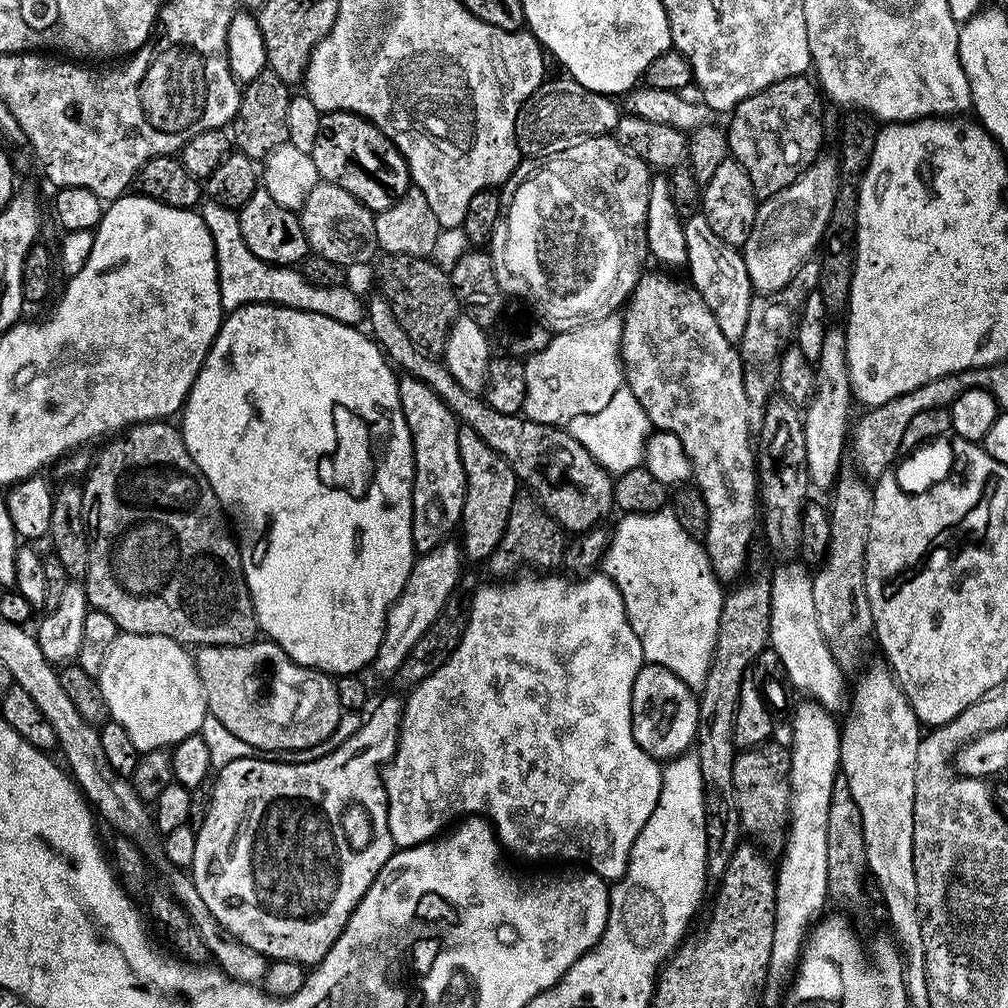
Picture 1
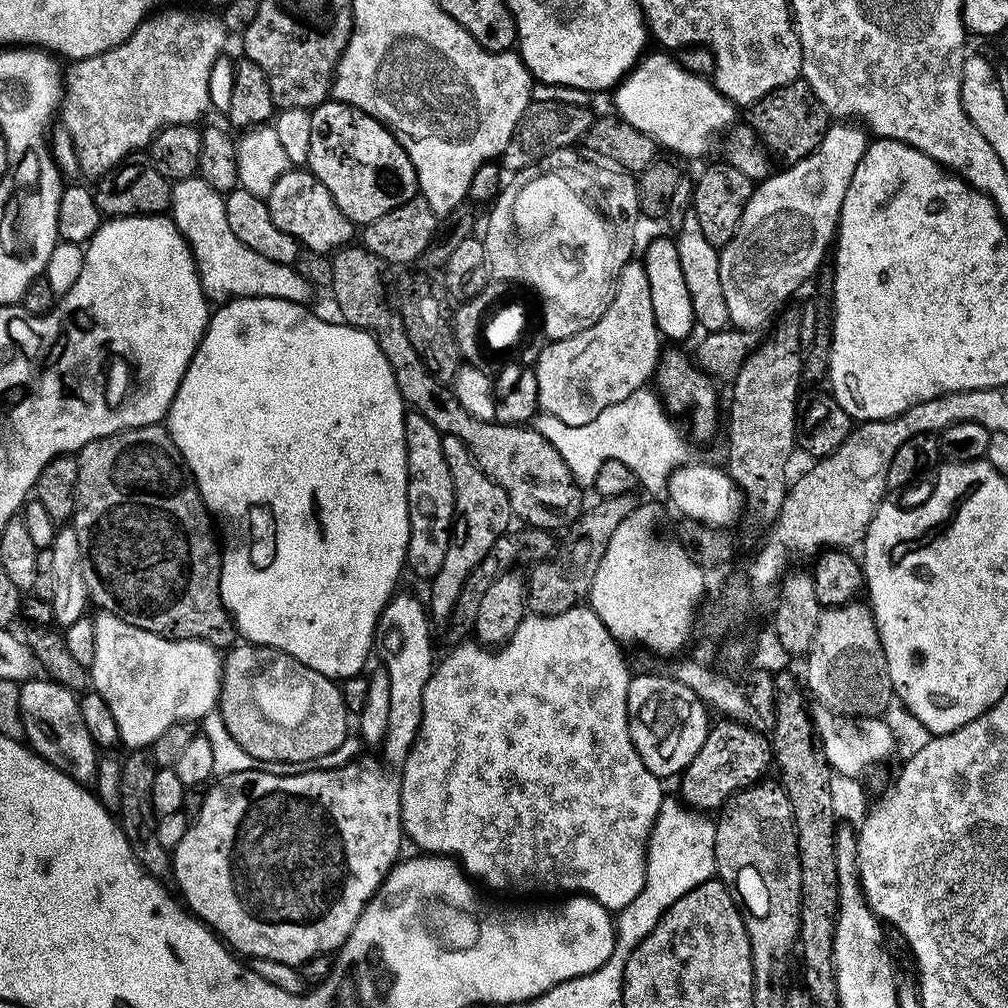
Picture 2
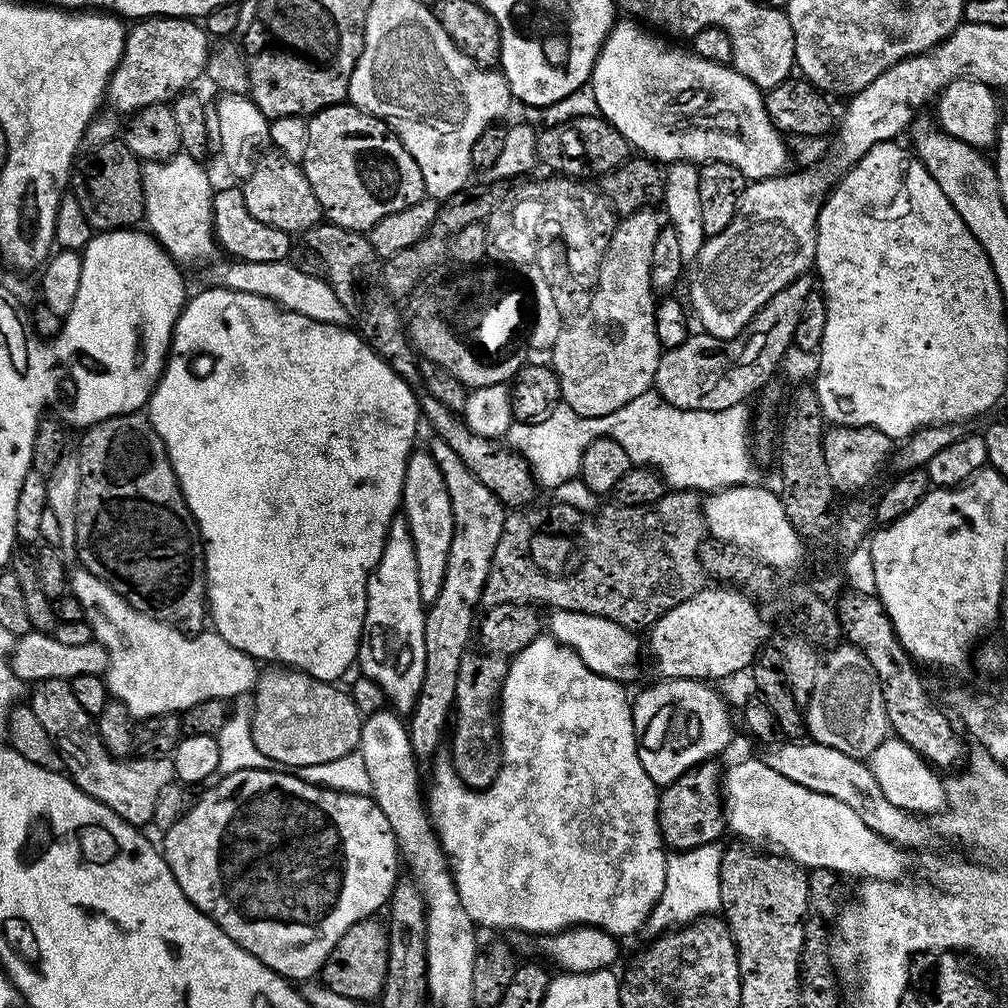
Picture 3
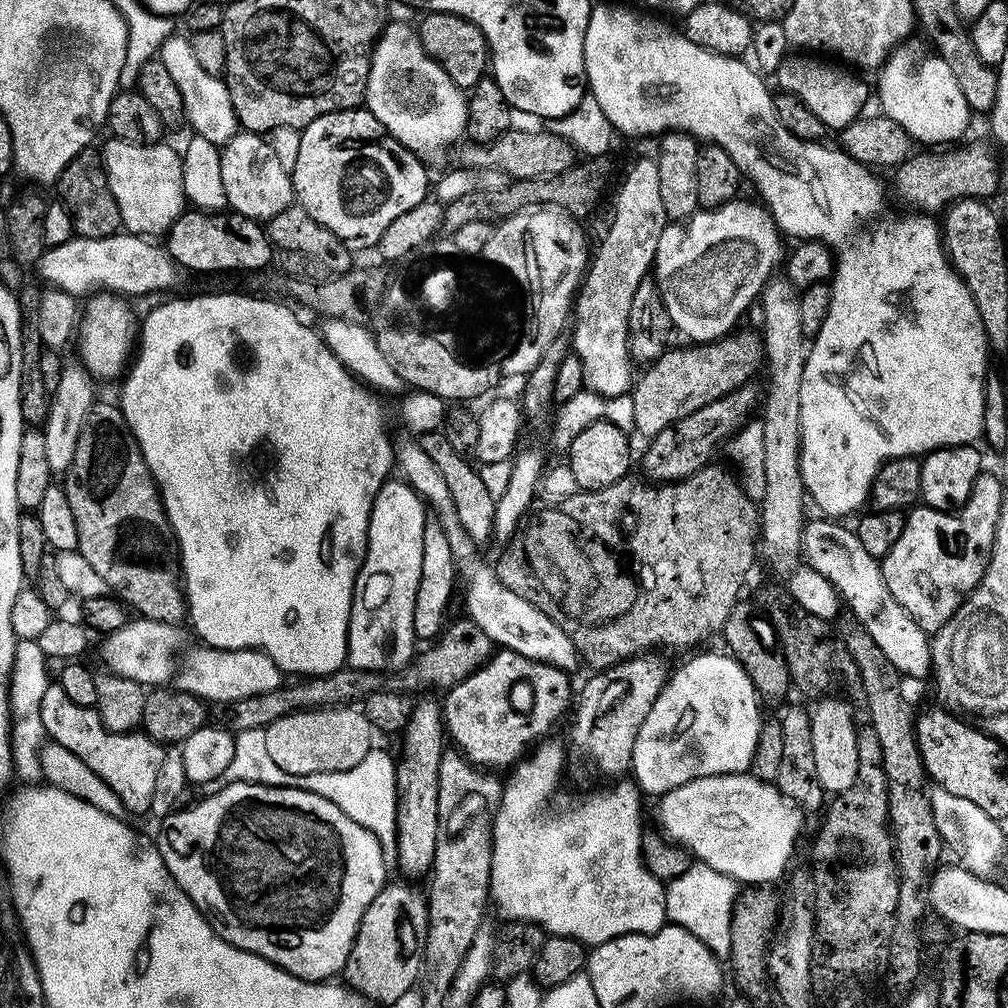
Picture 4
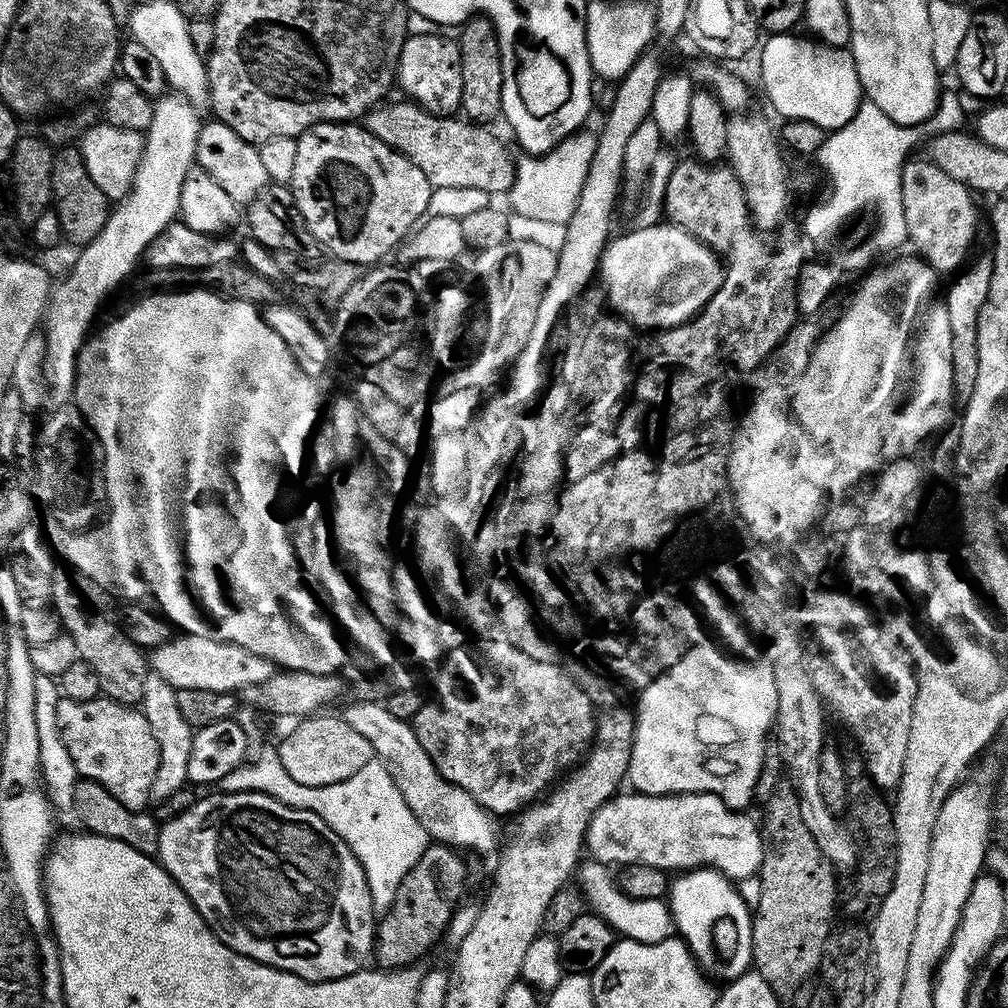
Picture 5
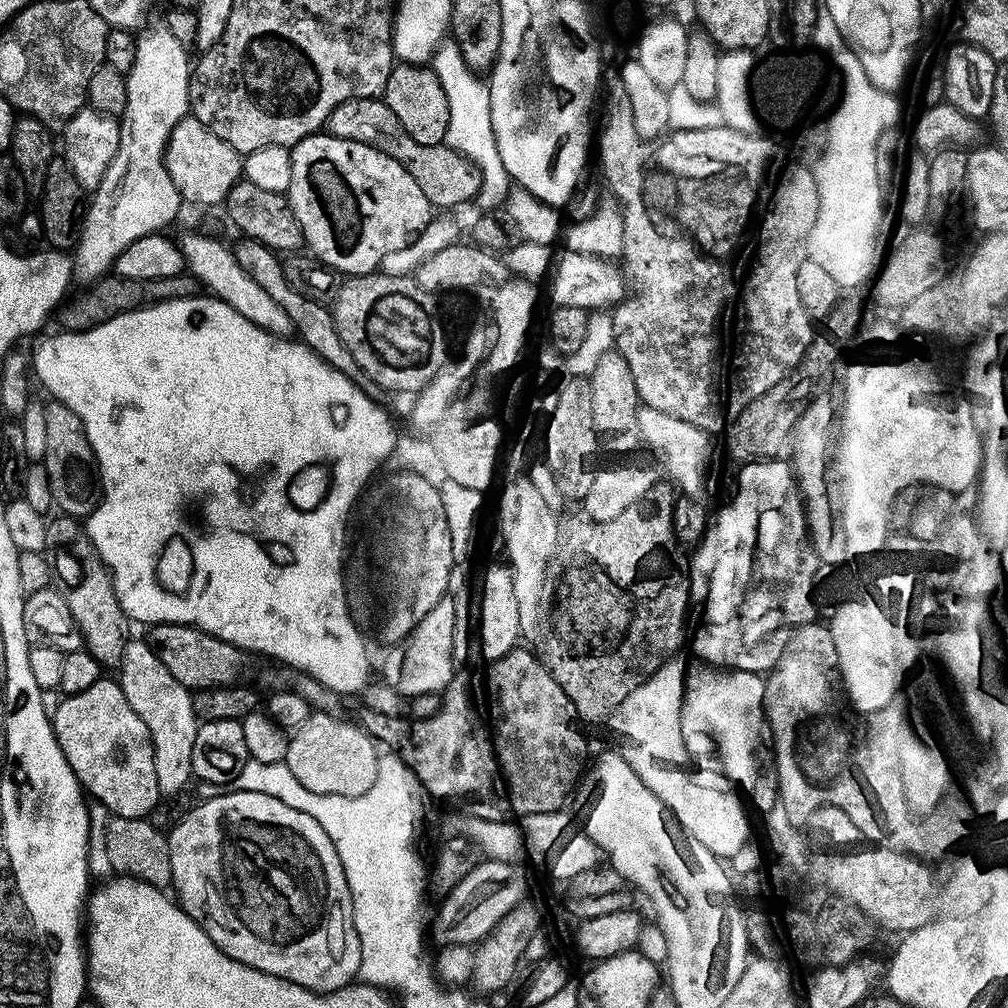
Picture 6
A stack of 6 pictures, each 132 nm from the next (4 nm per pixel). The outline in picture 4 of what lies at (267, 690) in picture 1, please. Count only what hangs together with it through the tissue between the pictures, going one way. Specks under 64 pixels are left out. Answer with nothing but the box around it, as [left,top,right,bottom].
[264,706,374,778]

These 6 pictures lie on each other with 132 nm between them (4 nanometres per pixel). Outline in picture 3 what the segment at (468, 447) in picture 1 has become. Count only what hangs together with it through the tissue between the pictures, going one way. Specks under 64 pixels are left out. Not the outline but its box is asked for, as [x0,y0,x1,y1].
[407,438,506,758]

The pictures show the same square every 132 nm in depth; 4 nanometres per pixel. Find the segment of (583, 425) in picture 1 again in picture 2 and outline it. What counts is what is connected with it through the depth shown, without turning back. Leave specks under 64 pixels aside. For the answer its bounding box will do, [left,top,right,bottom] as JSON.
[532,386,692,502]

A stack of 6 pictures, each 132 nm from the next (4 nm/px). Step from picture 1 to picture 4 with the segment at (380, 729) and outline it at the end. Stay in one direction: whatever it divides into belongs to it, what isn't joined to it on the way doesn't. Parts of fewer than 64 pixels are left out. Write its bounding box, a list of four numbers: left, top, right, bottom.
[154,478,430,982]

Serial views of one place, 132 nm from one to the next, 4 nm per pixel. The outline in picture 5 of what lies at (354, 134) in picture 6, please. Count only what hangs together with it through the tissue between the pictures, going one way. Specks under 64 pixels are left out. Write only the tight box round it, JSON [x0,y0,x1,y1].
[362,102,515,194]

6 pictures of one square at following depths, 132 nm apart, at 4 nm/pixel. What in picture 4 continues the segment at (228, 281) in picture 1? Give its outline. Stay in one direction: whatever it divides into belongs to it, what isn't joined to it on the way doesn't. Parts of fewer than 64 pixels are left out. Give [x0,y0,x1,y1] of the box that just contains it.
[102,138,186,238]

